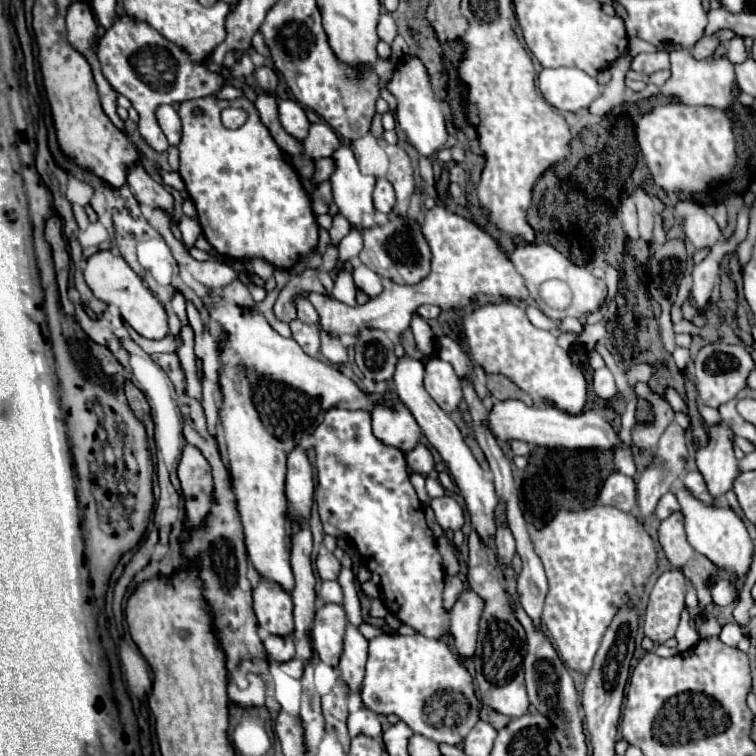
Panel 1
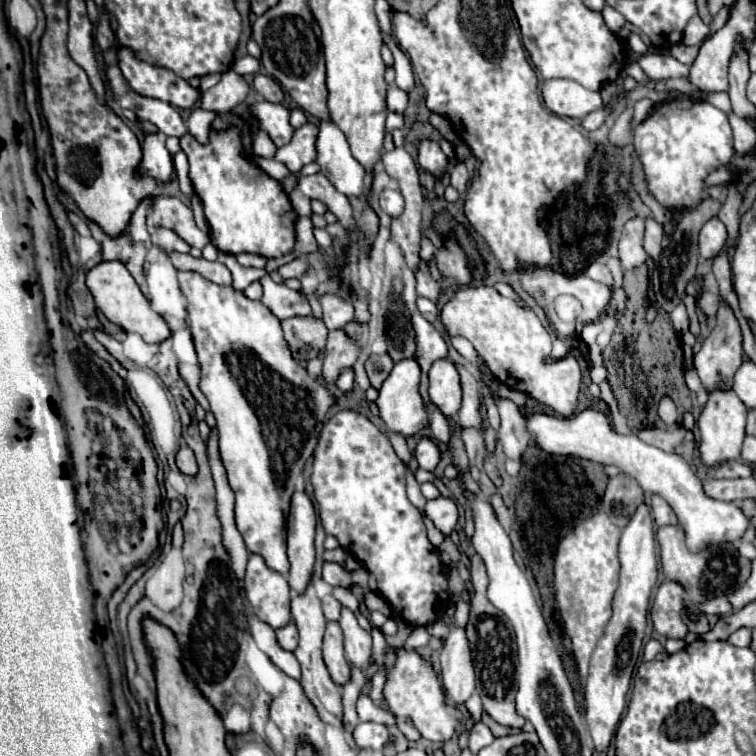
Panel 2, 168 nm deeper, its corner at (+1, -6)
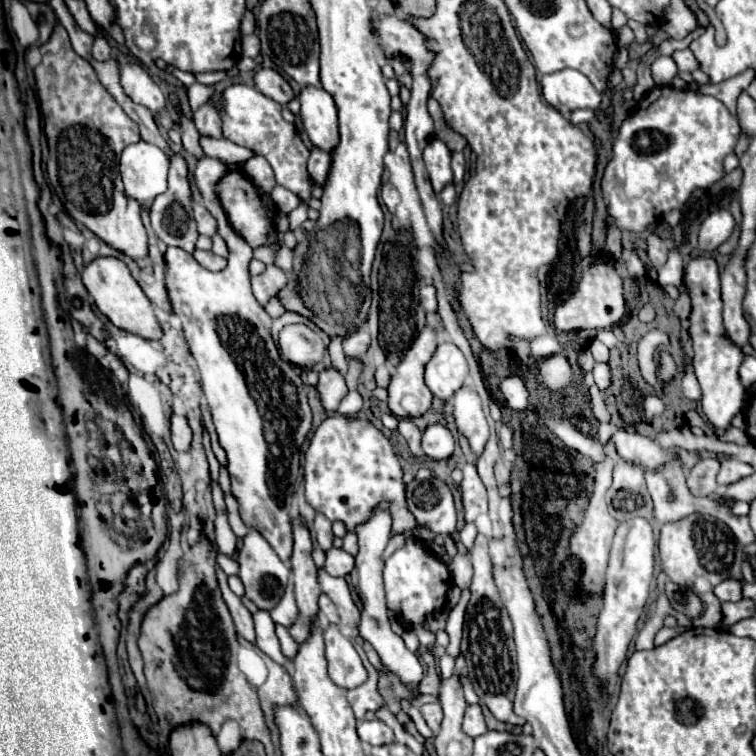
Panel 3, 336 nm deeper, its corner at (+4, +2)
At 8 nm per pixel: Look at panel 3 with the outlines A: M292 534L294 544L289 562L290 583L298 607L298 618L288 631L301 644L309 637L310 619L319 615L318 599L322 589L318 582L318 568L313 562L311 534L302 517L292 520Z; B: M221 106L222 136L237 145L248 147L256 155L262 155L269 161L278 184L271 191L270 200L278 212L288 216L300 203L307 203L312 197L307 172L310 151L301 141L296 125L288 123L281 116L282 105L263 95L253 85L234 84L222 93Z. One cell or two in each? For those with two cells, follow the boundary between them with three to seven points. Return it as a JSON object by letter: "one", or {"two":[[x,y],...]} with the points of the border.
{"A":"one","B":{"two":[[278,184],[294,192],[302,201]]}}

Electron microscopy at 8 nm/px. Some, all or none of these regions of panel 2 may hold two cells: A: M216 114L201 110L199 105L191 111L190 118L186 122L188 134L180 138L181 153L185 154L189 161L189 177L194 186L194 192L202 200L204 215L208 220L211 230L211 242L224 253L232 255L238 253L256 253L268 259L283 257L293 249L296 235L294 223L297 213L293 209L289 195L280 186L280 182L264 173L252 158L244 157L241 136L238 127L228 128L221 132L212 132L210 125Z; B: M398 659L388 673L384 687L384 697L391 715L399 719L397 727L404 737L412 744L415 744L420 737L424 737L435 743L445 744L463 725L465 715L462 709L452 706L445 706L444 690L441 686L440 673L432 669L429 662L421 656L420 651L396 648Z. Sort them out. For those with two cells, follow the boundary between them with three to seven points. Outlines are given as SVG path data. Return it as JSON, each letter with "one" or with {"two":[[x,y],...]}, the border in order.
{"A":{"two":[[211,131],[208,134],[206,144],[202,144],[188,132]]},"B":{"two":[[400,721],[408,719],[421,736]]}}

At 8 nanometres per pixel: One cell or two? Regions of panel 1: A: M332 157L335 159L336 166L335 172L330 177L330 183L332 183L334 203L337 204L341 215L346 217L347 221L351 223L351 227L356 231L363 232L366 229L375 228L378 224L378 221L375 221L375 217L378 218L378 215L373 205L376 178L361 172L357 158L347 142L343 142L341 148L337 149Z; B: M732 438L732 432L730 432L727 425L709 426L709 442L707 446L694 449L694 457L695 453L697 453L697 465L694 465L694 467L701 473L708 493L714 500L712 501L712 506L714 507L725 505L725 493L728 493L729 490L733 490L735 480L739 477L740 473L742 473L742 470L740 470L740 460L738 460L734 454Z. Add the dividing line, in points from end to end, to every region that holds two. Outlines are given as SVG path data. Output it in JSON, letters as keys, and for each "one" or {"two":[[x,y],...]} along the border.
{"A":"one","B":"one"}

